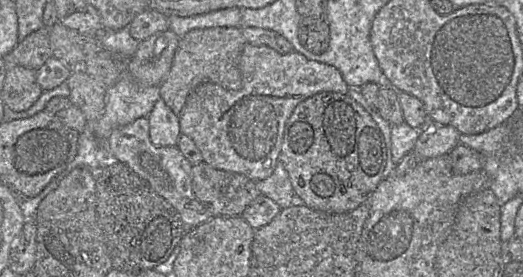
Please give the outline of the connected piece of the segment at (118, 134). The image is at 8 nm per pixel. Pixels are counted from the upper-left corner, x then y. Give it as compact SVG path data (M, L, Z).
M148 116L138 118L128 125L114 129L108 140L108 147L115 160L129 166L138 176L146 180L157 194L165 198L172 206L174 206L187 226L195 227L213 217L210 209L197 199L192 190L193 165L176 146L157 147L151 142Z

